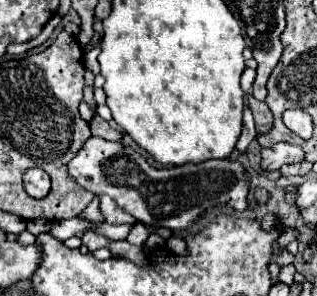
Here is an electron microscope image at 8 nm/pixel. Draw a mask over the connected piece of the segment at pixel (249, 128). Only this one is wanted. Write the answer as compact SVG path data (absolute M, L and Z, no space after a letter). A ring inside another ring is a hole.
M245 106L245 110L243 110L243 132L241 132L241 138L239 138L239 142L237 142L237 148L239 148L241 152L245 152L247 146L249 146L249 142L251 142L253 138L255 138L255 124L253 124L251 110Z

